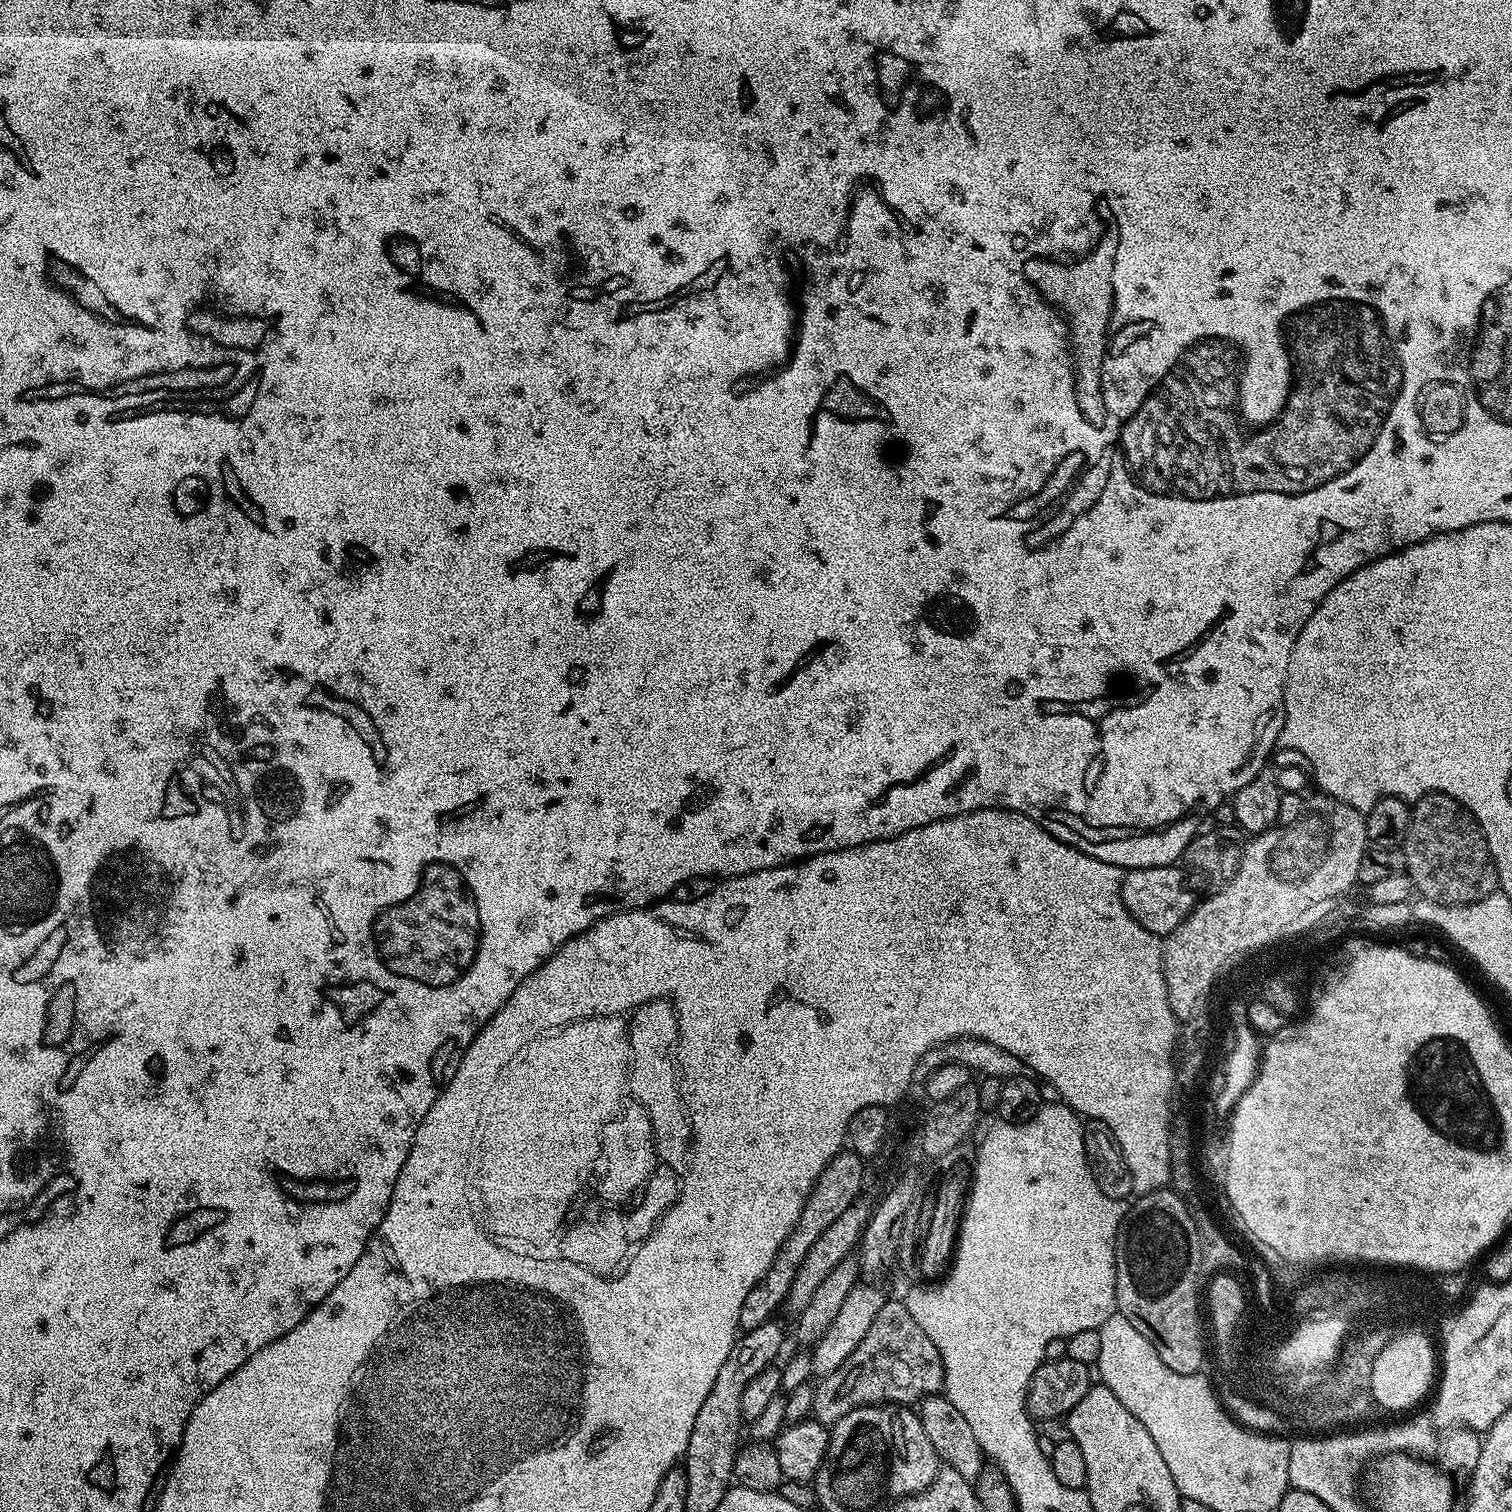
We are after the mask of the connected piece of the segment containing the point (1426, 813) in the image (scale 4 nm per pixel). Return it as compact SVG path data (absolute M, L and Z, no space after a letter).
M1428 792L1411 805L1408 829L1403 834L1403 848L1406 875L1412 879L1413 889L1425 900L1433 900L1435 904L1469 904L1497 891L1496 863L1492 861L1478 822L1468 813L1468 809L1446 794Z

